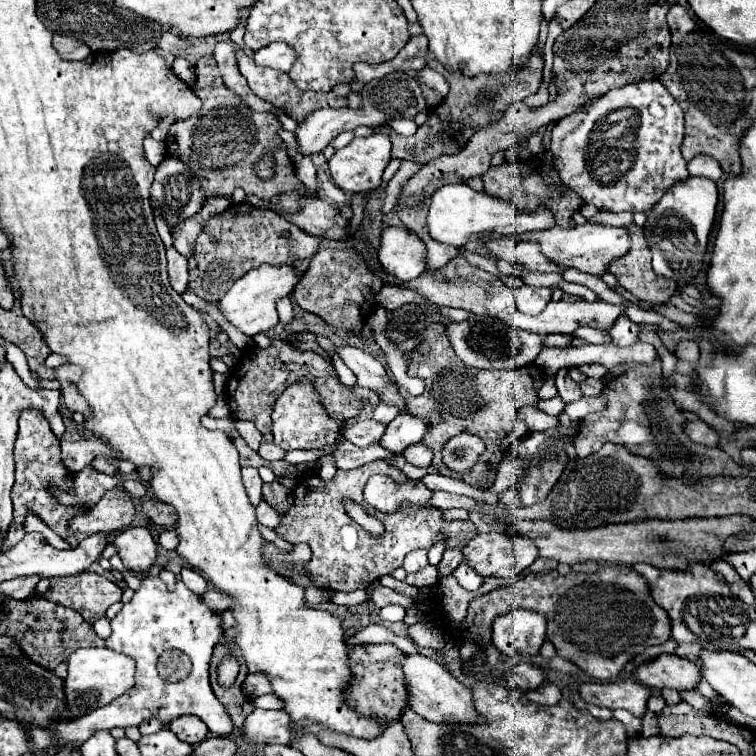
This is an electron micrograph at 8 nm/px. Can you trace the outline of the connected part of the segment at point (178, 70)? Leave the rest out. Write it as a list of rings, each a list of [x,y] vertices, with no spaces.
[[[175,58],[175,62],[173,62],[173,72],[175,72],[175,76],[179,76],[183,82],[191,84],[195,68],[193,68],[193,64],[187,62],[185,58]]]

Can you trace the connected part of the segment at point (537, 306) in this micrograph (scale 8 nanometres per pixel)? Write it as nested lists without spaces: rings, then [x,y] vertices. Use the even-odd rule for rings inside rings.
[[[523,284],[515,288],[515,300],[517,300],[517,308],[523,314],[539,314],[543,306],[551,300],[551,288],[535,288]]]

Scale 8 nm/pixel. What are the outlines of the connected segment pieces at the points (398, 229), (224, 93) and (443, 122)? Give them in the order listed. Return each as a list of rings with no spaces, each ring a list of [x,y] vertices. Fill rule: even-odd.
[[[389,226],[381,234],[378,260],[387,274],[399,280],[413,280],[425,270],[427,248],[403,226]]]
[[[203,56],[199,60],[197,96],[203,102],[199,114],[191,116],[189,120],[175,122],[169,128],[165,146],[167,146],[167,154],[179,156],[191,168],[191,172],[201,180],[201,190],[205,198],[213,194],[231,196],[235,188],[243,188],[245,194],[257,194],[259,198],[271,200],[281,192],[291,192],[301,188],[299,180],[295,178],[293,164],[287,156],[285,142],[277,136],[277,130],[281,128],[279,120],[271,112],[255,112],[247,104],[243,104],[241,98],[225,86],[213,56]],[[269,150],[275,152],[275,160],[277,160],[275,178],[261,180],[255,176],[253,164]]]
[[[533,50],[523,70],[509,70],[507,74],[477,74],[475,78],[455,74],[447,70],[445,66],[439,66],[435,58],[429,58],[427,66],[441,72],[451,84],[451,90],[437,108],[431,108],[427,112],[429,120],[423,126],[419,126],[413,136],[405,138],[395,132],[389,136],[393,142],[393,160],[413,160],[417,164],[427,164],[429,160],[437,156],[457,154],[465,146],[465,142],[471,138],[471,134],[491,124],[497,114],[507,112],[515,102],[521,102],[539,90],[545,60],[537,50]]]

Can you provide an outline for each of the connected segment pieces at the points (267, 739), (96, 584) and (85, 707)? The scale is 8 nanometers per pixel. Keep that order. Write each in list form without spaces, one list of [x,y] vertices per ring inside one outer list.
[[[255,710],[247,716],[243,738],[263,744],[291,744],[291,716],[285,710]]]
[[[85,571],[75,576],[51,578],[51,590],[43,598],[77,610],[85,622],[103,618],[107,608],[121,600],[121,588],[99,574]]]
[[[109,648],[75,650],[69,656],[67,664],[69,676],[65,680],[65,696],[71,716],[81,716],[99,706],[107,706],[107,702],[113,702],[119,698],[119,694],[125,694],[125,690],[131,690],[131,686],[135,686],[135,660]]]

